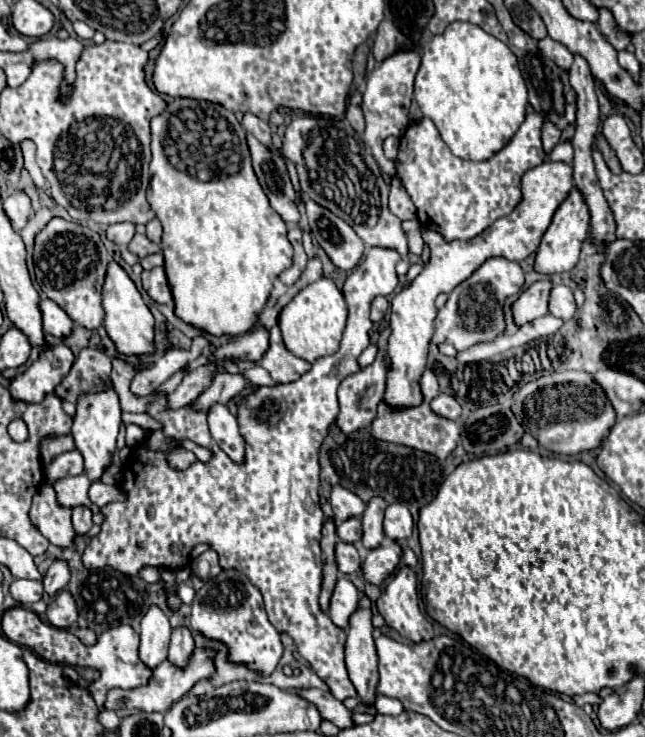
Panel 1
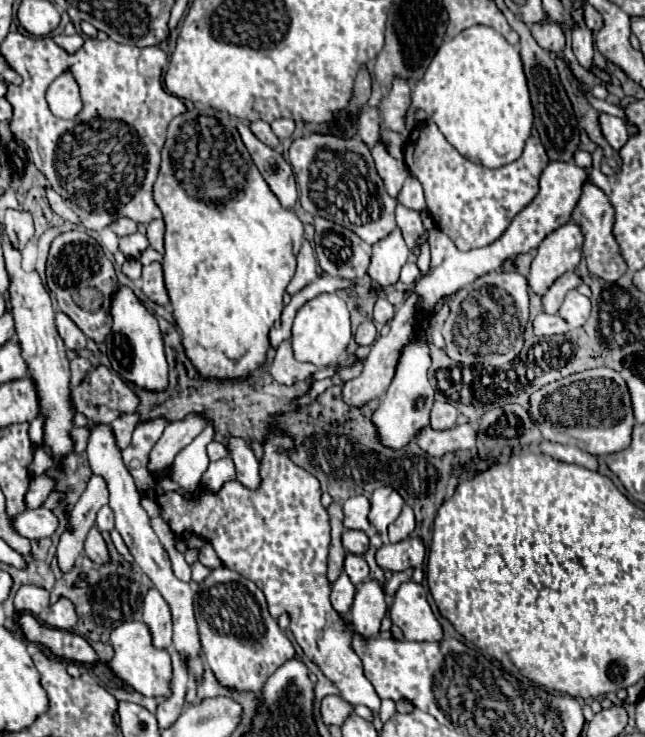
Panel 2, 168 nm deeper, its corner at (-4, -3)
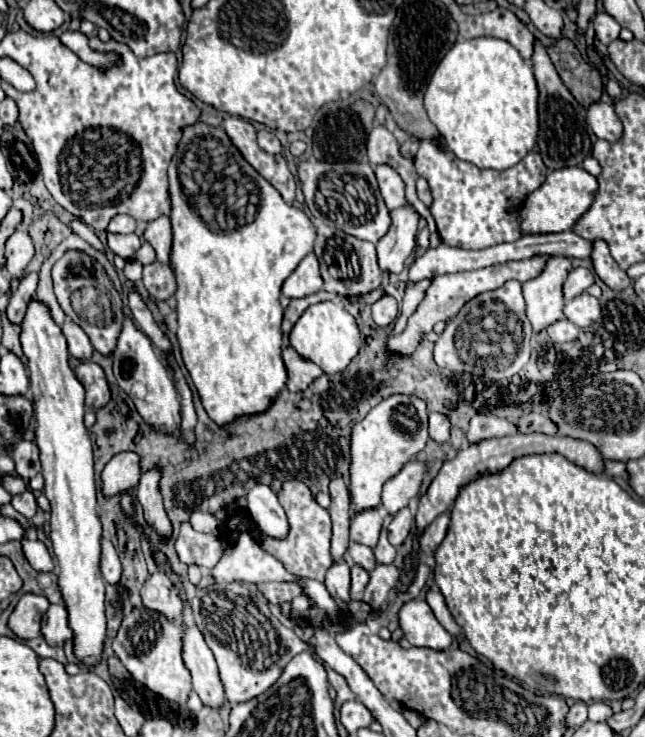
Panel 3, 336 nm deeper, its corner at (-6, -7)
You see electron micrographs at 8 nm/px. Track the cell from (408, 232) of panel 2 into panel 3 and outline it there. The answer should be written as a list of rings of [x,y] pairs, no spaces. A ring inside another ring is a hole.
[[[376,166],[374,172],[376,172],[380,192],[382,192],[382,198],[384,198],[386,206],[388,206],[388,210],[404,206],[406,198],[404,198],[404,182],[402,182],[402,178],[390,166]]]

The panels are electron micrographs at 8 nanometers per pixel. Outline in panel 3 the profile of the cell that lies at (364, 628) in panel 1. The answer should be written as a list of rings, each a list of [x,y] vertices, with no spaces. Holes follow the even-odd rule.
[[[378,564],[370,572],[370,582],[364,590],[364,602],[368,602],[374,612],[380,612],[388,604],[390,592],[396,588],[400,578],[400,570],[394,564]]]

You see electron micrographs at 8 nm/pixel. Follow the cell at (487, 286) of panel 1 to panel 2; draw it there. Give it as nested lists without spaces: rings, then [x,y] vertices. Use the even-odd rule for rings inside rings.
[[[494,270],[464,286],[450,298],[450,316],[442,326],[446,354],[462,364],[510,364],[522,350],[522,334],[528,324],[528,284],[526,278],[510,270]]]

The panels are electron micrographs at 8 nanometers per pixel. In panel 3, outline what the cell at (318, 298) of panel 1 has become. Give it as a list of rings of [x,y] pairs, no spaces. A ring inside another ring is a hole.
[[[318,302],[304,310],[290,332],[290,344],[308,358],[310,362],[318,364],[326,374],[342,372],[350,360],[358,354],[360,348],[360,330],[352,314],[348,314],[340,304],[334,302]]]

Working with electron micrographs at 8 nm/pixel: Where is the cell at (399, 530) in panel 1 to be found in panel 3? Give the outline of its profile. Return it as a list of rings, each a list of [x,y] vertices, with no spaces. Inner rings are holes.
[[[408,508],[396,512],[392,522],[390,522],[390,526],[388,526],[388,540],[390,540],[390,544],[398,548],[410,536],[412,524],[414,524],[414,516],[412,516],[412,512]]]

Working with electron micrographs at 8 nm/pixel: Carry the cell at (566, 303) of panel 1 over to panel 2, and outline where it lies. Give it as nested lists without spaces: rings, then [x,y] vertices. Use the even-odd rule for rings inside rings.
[[[570,290],[560,306],[560,316],[572,326],[578,328],[586,322],[588,314],[590,314],[590,300],[582,294],[578,294],[578,290]]]

